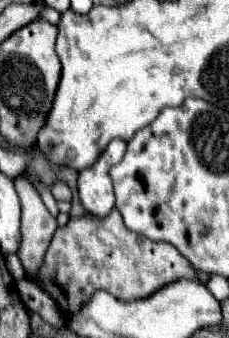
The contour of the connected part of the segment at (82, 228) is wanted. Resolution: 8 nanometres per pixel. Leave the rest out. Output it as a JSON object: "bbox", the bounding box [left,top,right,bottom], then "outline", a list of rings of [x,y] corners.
{"bbox":[36,209,198,313],"outline":[[[112,209],[112,213],[102,219],[84,215],[70,219],[64,227],[56,229],[36,283],[40,287],[46,285],[48,289],[50,279],[66,293],[66,297],[54,297],[62,311],[74,313],[84,301],[90,299],[96,289],[106,289],[122,301],[132,301],[150,297],[164,285],[178,279],[198,281],[198,275],[196,269],[186,261],[186,257],[182,257],[178,249],[174,249],[174,245],[150,241],[134,231],[128,231],[118,209]]]}

